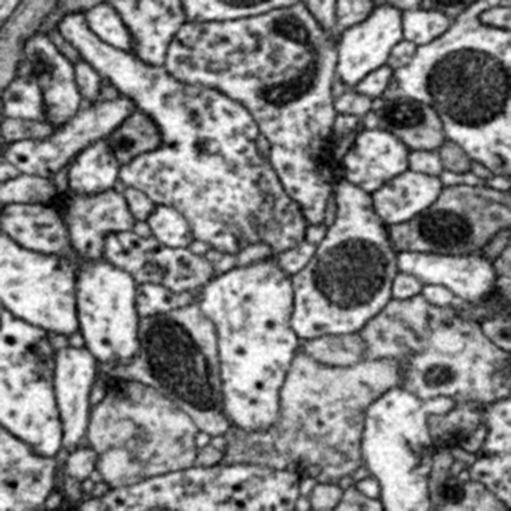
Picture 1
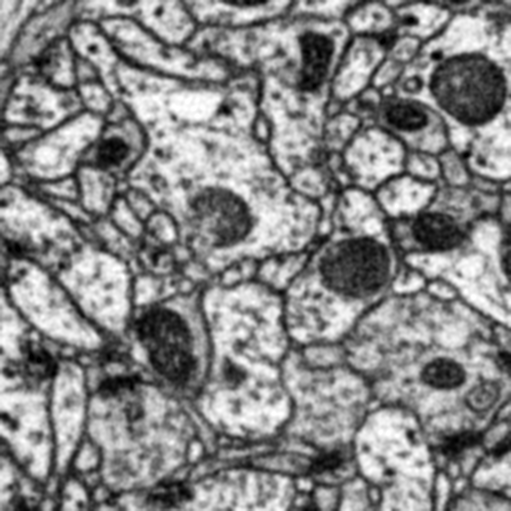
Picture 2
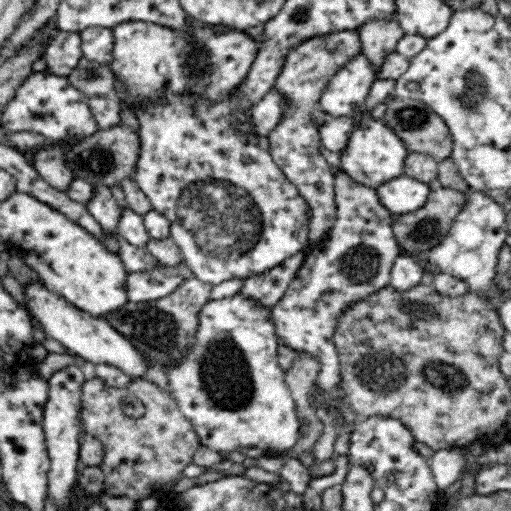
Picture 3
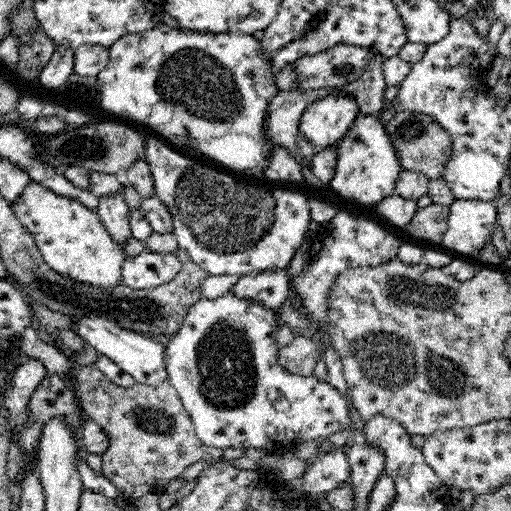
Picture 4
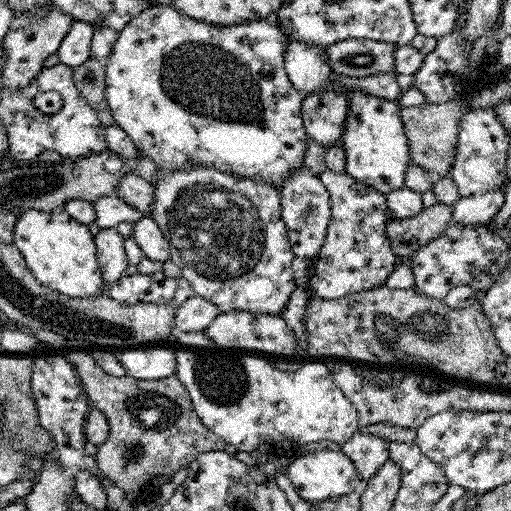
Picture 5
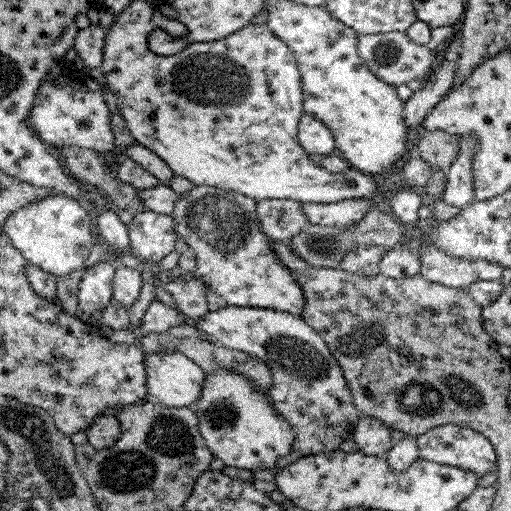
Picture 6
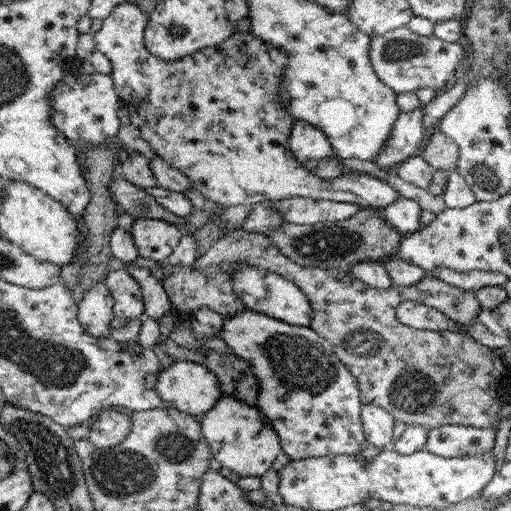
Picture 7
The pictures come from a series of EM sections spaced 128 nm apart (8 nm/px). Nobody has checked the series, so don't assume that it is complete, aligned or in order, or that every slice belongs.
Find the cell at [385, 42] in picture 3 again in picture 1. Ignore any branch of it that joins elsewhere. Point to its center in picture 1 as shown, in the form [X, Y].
[350, 9]

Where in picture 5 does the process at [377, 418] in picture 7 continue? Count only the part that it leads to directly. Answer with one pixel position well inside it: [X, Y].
[370, 454]

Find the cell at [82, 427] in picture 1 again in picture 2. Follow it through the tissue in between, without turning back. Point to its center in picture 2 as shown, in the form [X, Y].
[69, 402]

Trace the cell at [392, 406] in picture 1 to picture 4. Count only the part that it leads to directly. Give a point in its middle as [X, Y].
[420, 496]

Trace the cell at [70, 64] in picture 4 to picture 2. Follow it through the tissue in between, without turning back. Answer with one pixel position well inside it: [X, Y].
[59, 64]

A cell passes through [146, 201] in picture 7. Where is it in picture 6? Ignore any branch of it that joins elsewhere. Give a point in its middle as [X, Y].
[86, 164]

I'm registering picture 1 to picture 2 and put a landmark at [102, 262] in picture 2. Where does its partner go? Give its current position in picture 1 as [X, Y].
[102, 262]

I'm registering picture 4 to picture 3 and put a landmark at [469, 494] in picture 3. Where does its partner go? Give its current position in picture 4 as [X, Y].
[471, 489]

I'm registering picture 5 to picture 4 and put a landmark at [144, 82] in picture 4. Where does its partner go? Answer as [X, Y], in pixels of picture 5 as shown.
[152, 69]

